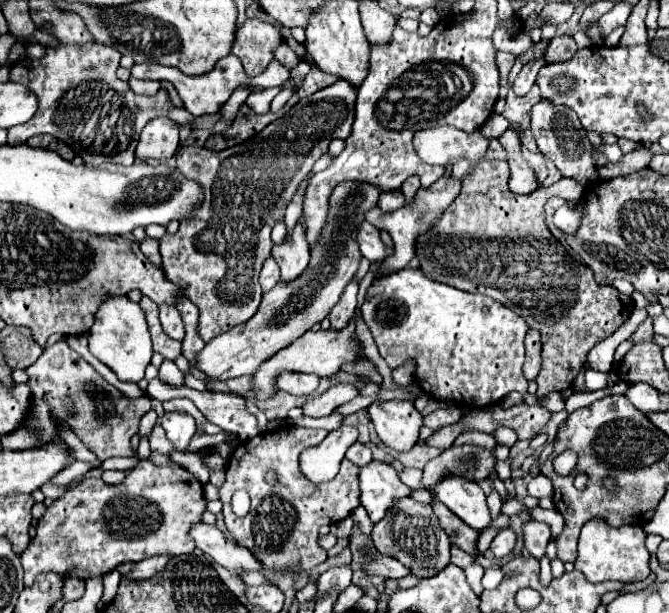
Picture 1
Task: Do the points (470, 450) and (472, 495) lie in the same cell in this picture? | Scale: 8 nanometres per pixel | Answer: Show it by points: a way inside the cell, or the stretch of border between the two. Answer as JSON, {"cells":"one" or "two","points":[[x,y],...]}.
{"cells":"two","points":[[431,490],[438,481],[443,480],[449,474],[458,474],[467,480],[475,481]]}

